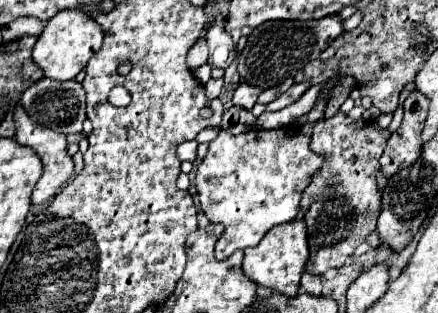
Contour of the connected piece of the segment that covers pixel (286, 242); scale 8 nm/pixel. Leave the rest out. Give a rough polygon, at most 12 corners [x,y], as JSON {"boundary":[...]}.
{"boundary":[[306,224],[274,226],[244,250],[244,274],[296,296],[308,262]]}

